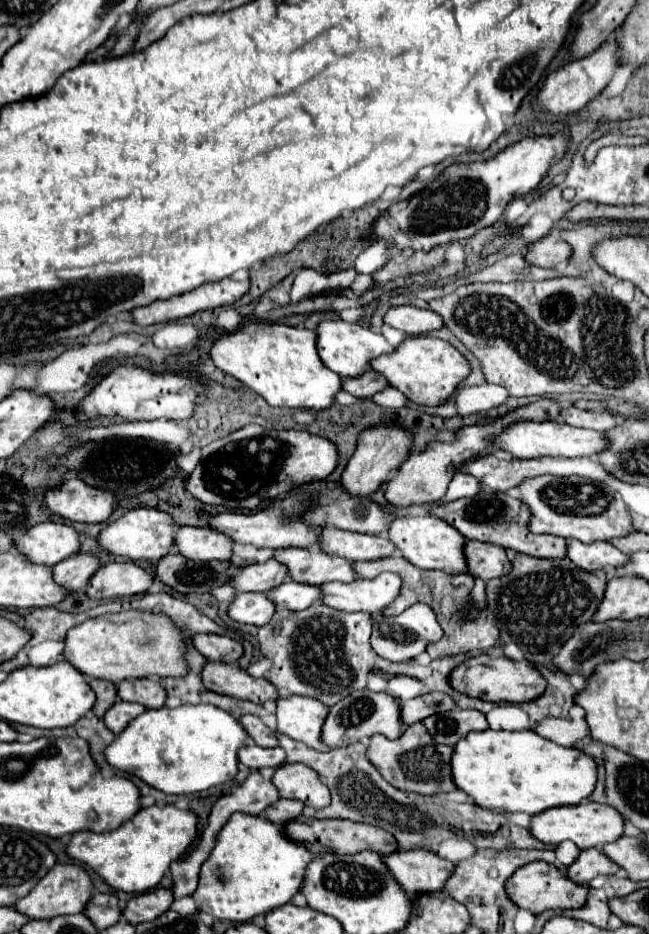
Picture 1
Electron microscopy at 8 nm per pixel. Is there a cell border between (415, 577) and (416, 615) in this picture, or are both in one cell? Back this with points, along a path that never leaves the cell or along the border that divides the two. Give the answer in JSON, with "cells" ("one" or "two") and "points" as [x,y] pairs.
{"cells":"two","points":[[389,616],[402,614],[407,608],[415,604],[425,603],[433,609],[442,627]]}

